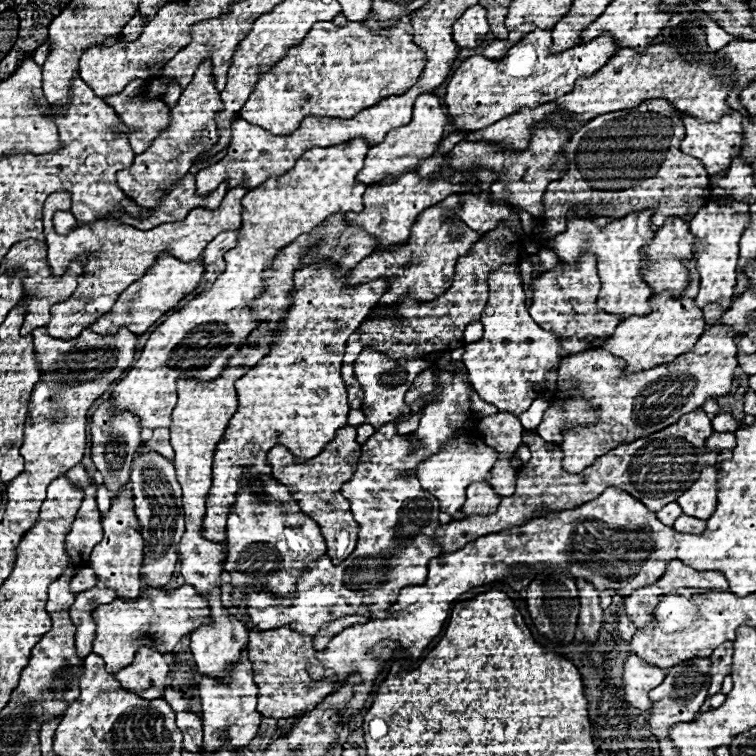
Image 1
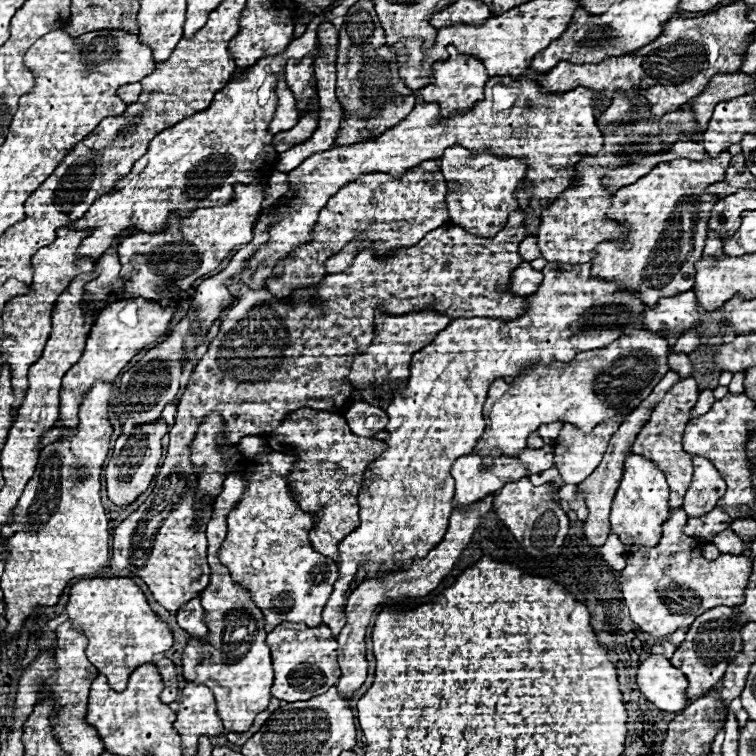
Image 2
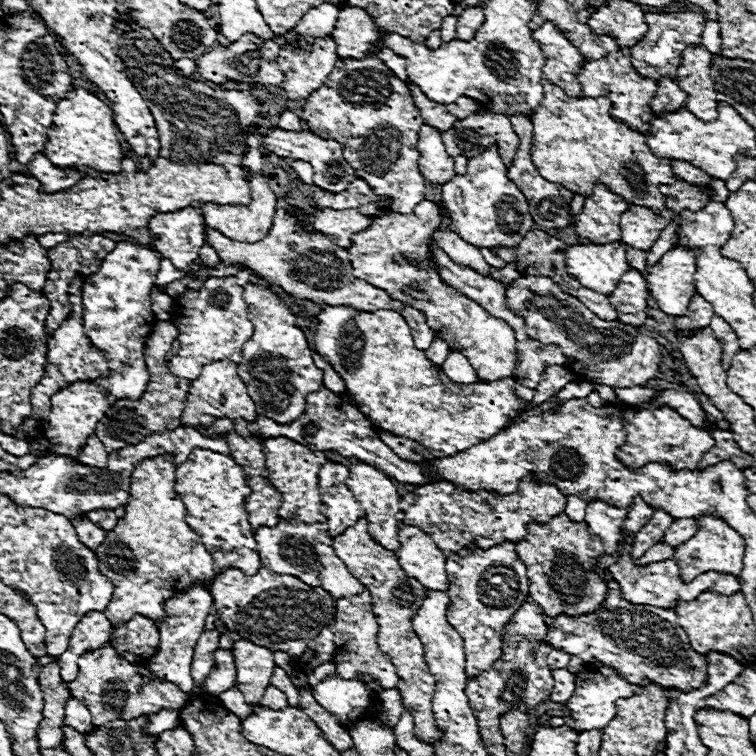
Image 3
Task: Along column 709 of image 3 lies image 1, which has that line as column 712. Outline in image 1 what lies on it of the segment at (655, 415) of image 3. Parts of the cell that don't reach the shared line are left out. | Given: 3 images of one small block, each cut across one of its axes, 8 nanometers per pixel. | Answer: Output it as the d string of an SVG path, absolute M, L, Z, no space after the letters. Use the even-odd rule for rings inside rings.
M714 432L706 440L708 450L732 450L734 446L736 446L736 440L732 432Z

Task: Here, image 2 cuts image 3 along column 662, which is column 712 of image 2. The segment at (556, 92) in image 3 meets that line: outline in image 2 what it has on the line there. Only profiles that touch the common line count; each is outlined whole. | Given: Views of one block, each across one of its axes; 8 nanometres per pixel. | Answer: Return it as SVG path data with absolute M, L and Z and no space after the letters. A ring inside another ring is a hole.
M722 152L716 158L706 156L702 162L678 158L654 166L650 174L642 176L630 186L620 188L612 198L612 206L608 208L606 218L628 222L628 242L624 242L624 246L620 246L620 242L602 242L596 248L596 258L592 258L592 274L596 274L596 278L612 280L616 282L616 286L624 286L624 290L636 290L636 294L640 294L646 306L654 306L658 298L668 298L692 290L694 274L696 274L694 262L702 256L710 210L718 200L714 194L708 194L706 188L714 182L720 182L728 166L730 166L728 152ZM646 288L656 290L656 296L646 296Z

